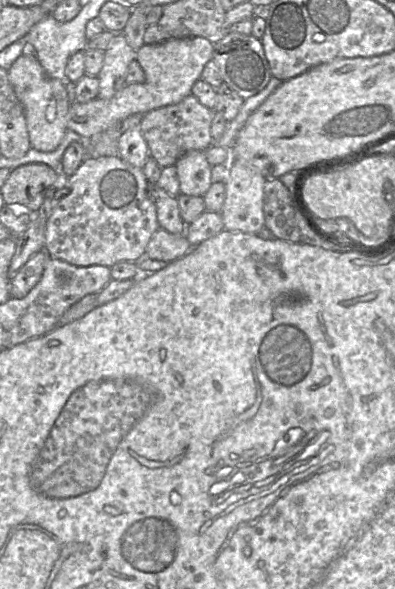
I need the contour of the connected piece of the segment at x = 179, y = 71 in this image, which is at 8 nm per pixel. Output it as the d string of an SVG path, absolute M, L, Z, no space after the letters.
M204 37L175 38L161 43L144 44L136 51L136 61L145 73L142 83L126 84L109 99L95 98L86 103L72 102L67 128L83 140L106 131L113 123L132 114L142 114L167 105L177 104L191 94L208 61L213 59L216 45Z

